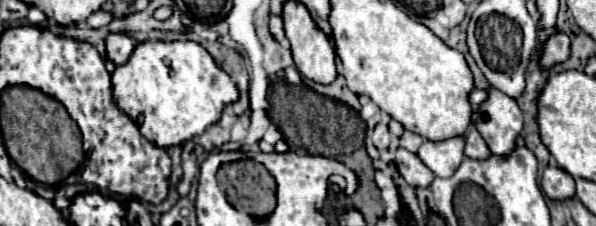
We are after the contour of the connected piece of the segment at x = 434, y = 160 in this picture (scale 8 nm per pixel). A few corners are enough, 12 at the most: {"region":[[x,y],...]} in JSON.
{"region":[[465,137],[425,139],[417,155],[437,177],[463,161]]}

